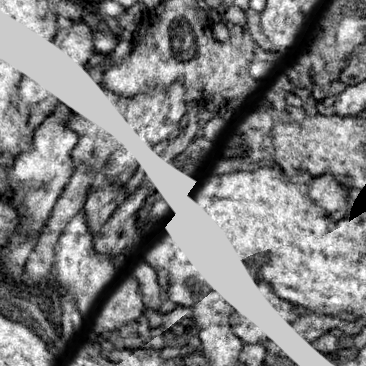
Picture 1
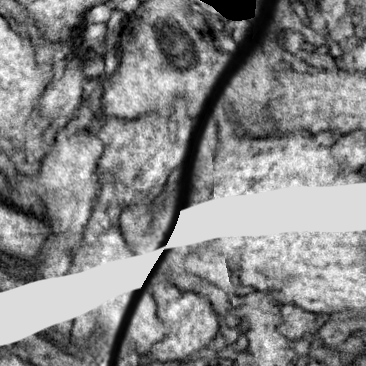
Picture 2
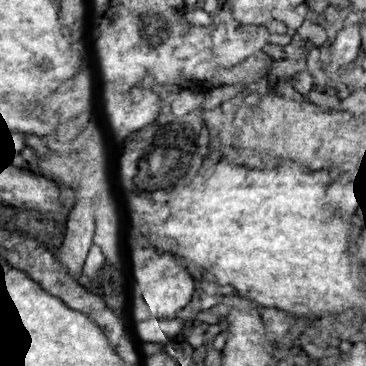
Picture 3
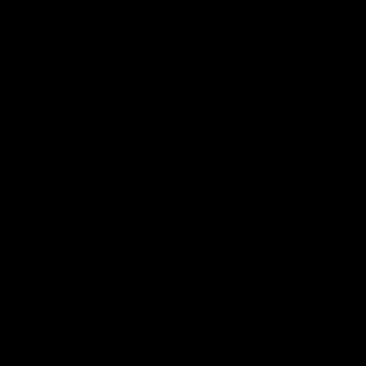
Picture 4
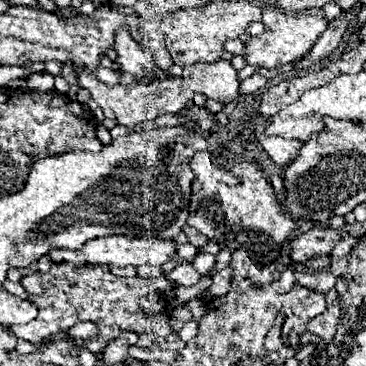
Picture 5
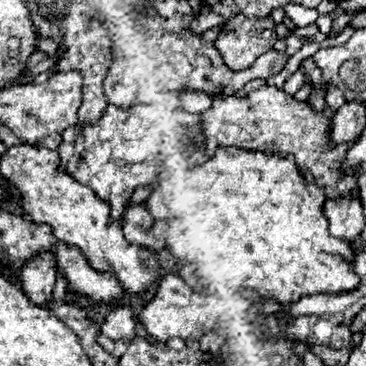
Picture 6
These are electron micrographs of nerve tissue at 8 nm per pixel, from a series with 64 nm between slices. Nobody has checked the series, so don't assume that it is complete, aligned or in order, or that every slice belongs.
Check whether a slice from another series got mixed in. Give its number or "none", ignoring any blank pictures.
5

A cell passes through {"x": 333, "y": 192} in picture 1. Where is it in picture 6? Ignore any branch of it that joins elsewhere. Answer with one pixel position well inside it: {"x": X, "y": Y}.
{"x": 346, "y": 215}

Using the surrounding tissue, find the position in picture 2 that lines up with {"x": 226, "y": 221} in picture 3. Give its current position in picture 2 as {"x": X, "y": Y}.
{"x": 242, "y": 187}

